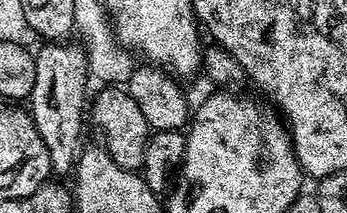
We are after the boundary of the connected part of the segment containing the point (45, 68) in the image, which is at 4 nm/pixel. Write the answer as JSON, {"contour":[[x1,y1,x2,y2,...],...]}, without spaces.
{"contour":[[47,43,42,46,43,50,35,53,37,79,33,79,29,98,29,112,37,127,37,135,41,135,45,151,49,151,49,163,56,174,70,174,79,160,79,132,83,129,83,121,85,125,85,102,88,100,87,55,78,44,71,44]]}

